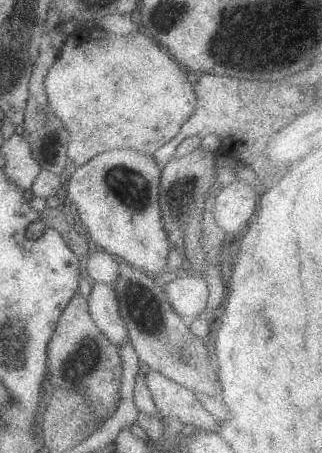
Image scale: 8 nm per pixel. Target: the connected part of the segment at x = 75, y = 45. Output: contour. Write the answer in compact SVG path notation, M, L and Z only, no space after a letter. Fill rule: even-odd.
M89 27L67 35L55 62L43 76L43 92L49 108L68 134L68 162L79 167L111 148L131 148L141 154L153 154L179 132L181 124L195 110L195 94L187 82L188 74L157 40L142 29L118 36L101 28Z

